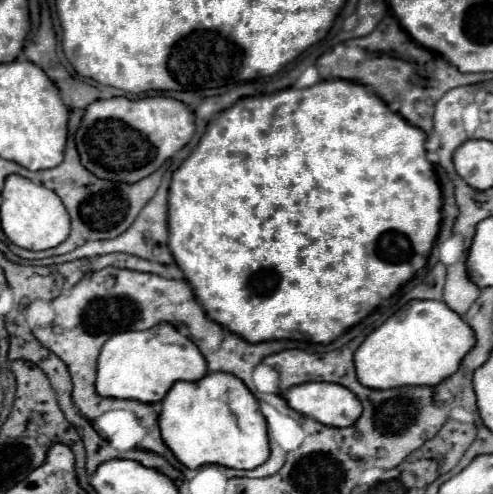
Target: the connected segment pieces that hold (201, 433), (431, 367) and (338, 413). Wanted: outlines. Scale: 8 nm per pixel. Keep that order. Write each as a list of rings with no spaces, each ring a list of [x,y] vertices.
[[[207,373],[201,381],[177,381],[161,403],[161,437],[173,455],[197,469],[201,465],[223,465],[231,469],[255,469],[269,459],[267,423],[255,395],[231,373]]]
[[[415,299],[391,315],[355,351],[357,379],[371,389],[437,385],[459,369],[471,347],[475,347],[475,333],[461,315],[455,315],[455,311],[447,307],[447,303]]]
[[[337,383],[295,385],[285,393],[285,399],[301,415],[331,427],[349,427],[363,413],[359,397]]]

